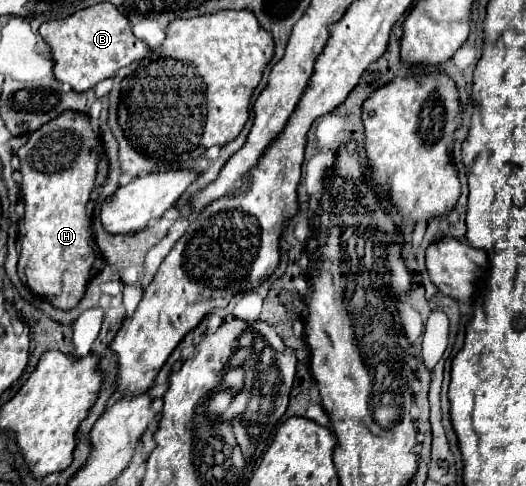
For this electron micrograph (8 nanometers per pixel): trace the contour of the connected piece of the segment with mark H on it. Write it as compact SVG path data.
M66 111L60 117L52 119L50 123L42 125L38 131L30 133L28 143L16 151L22 173L20 187L26 203L24 235L20 237L18 275L22 281L26 281L26 285L34 293L42 295L48 303L52 303L58 309L74 309L80 303L96 261L96 253L90 247L90 231L86 215L86 205L90 203L90 193L94 189L98 173L98 157L94 153L96 147L100 147L100 137L94 133L88 117L84 113Z

